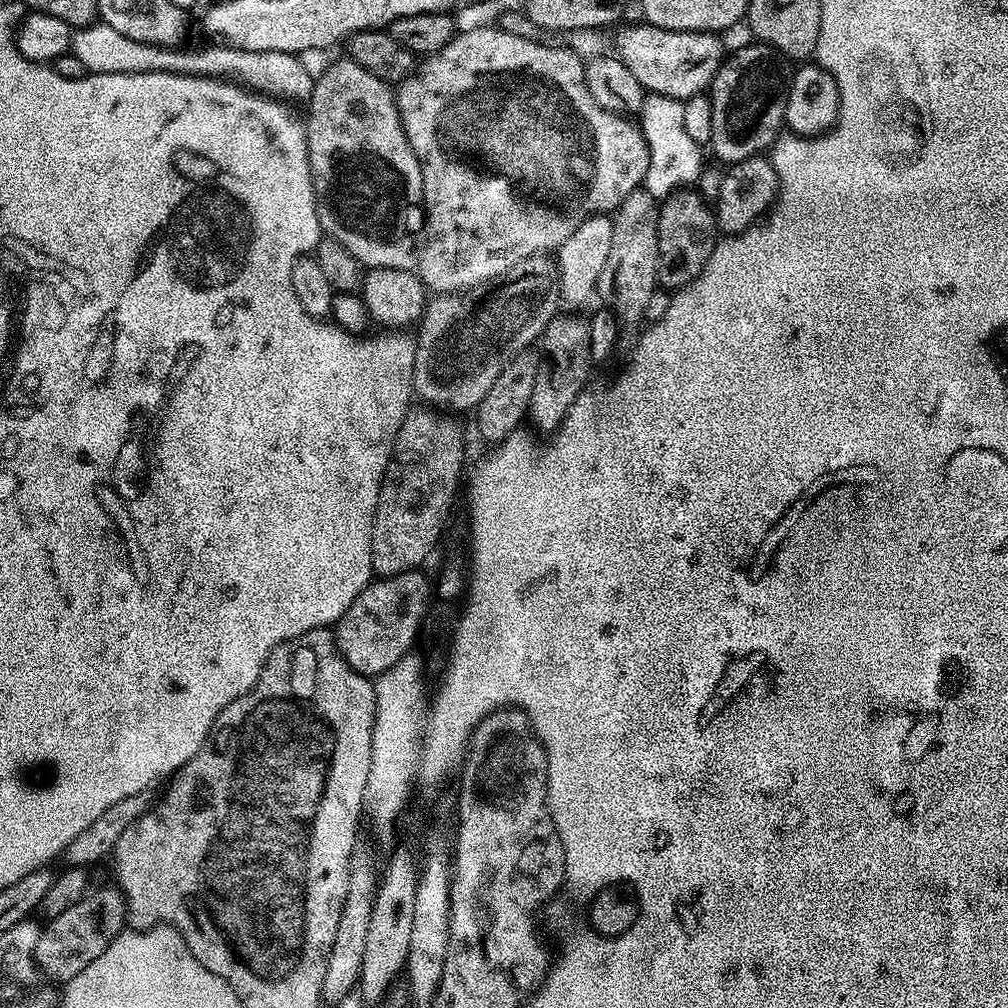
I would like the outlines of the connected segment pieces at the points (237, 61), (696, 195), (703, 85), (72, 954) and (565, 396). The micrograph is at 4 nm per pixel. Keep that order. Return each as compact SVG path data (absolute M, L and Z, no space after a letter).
M97 22L79 29L73 35L70 52L73 57L76 55L77 62L84 67L81 69L92 74L177 72L179 76L206 76L223 78L228 82L239 82L251 89L253 93L263 94L268 98L279 98L284 102L311 100L314 76L308 73L308 68L300 61L303 59L299 55L291 52L251 52L231 46L220 47L224 48L196 48L193 52L176 52L180 50L126 38L126 34L114 30L114 26Z
M677 190L663 197L659 205L660 221L658 222L658 250L660 265L657 281L668 290L683 288L684 285L698 278L698 274L706 266L710 254L714 254L718 229L716 213L704 200L705 197L696 190Z
M647 22L629 23L624 27L616 36L615 55L648 94L669 96L681 102L690 96L699 96L711 85L726 56L721 37L710 32L662 30Z
M115 887L112 888L89 891L78 902L74 902L70 910L65 910L63 914L58 914L58 918L48 920L43 925L34 959L36 967L49 981L67 982L82 974L82 970L86 970L86 966L90 966L90 962L94 962L94 958L98 958L98 954L110 946L113 938L125 931L124 898Z
M557 315L543 331L542 375L534 382L534 394L530 405L530 418L540 427L555 430L564 421L564 415L580 393L585 391L588 371L594 367L590 350L589 321L580 316Z

